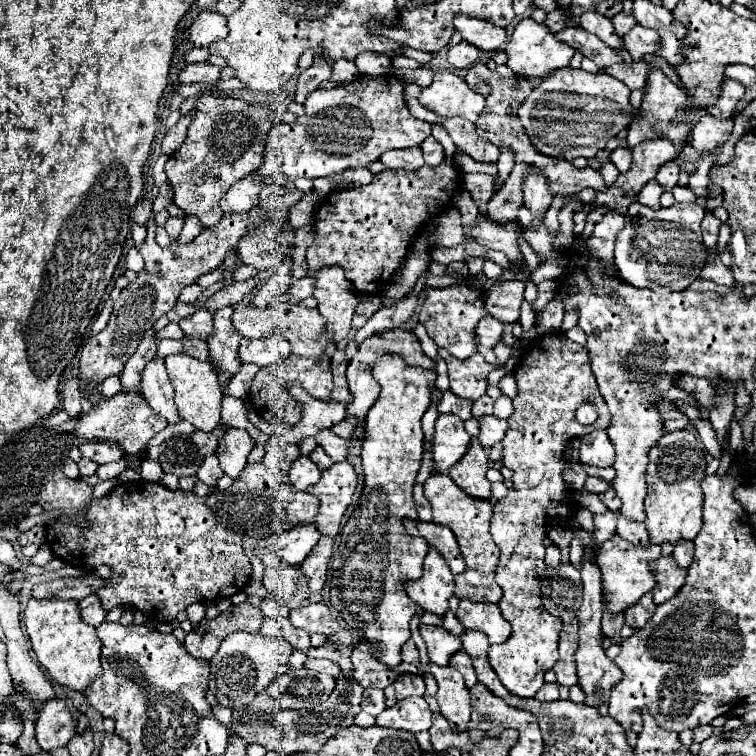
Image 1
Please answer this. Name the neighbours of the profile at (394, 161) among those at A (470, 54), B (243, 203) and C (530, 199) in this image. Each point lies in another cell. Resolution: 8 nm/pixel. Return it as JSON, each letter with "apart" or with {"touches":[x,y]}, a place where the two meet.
{"A":"apart","B":{"touches":[398,149]},"C":"apart"}

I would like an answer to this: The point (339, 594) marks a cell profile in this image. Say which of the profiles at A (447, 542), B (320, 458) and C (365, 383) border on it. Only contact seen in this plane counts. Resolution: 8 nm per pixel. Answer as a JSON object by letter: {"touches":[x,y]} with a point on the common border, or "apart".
{"A":{"touches":[413,534]},"B":"apart","C":{"touches":[375,400]}}

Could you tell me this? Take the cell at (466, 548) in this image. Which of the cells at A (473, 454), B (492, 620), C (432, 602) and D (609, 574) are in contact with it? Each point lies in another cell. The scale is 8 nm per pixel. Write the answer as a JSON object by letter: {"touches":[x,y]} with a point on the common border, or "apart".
{"A":{"touches":[464,490]},"B":{"touches":[478,602]},"C":{"touches":[454,583]},"D":"apart"}

